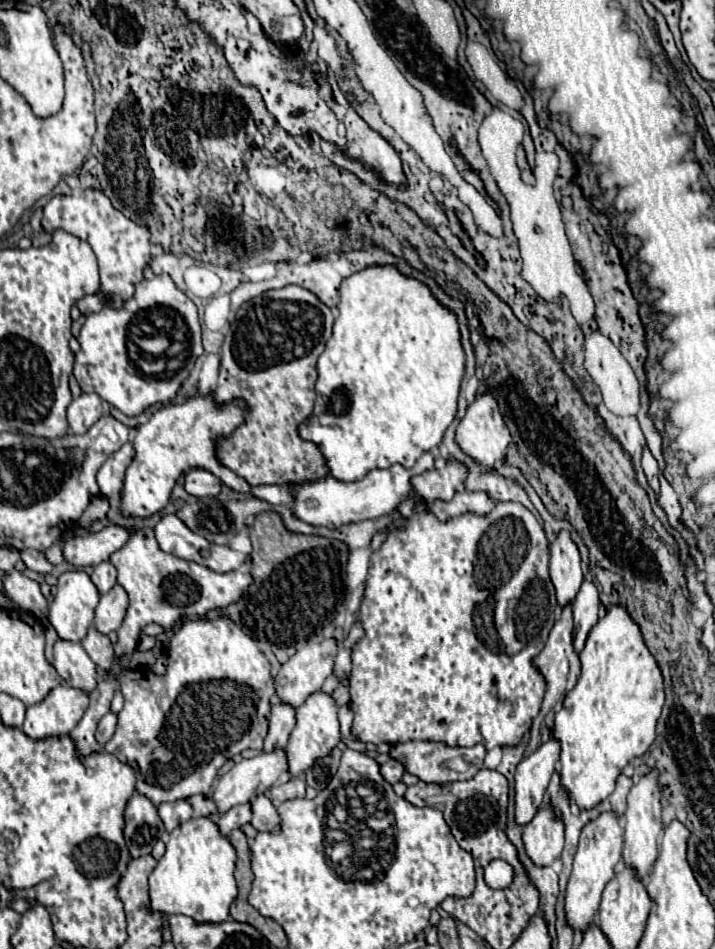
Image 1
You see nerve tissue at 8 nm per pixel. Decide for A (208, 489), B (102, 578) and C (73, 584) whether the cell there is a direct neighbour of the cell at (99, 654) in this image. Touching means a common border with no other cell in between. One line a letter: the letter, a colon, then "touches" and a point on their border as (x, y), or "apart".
A: apart
B: apart
C: touches (85, 634)

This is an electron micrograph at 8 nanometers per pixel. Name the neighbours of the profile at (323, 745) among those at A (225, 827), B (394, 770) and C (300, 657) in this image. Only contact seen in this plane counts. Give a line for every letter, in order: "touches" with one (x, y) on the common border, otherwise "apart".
A: apart
B: apart
C: touches (306, 699)

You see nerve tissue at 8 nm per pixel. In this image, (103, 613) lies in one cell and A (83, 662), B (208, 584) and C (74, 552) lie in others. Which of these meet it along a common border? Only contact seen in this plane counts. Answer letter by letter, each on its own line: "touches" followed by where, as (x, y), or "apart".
A: apart
B: touches (126, 603)
C: apart

